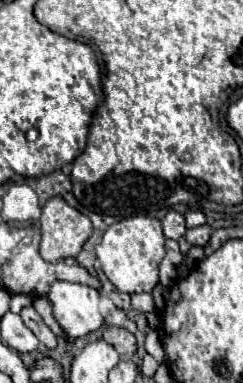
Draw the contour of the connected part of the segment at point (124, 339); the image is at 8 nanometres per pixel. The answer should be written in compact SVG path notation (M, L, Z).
M107 326L103 330L103 340L113 344L113 348L119 352L121 358L133 358L135 352L137 352L135 336L131 332L127 332L125 328L111 328L111 326Z

